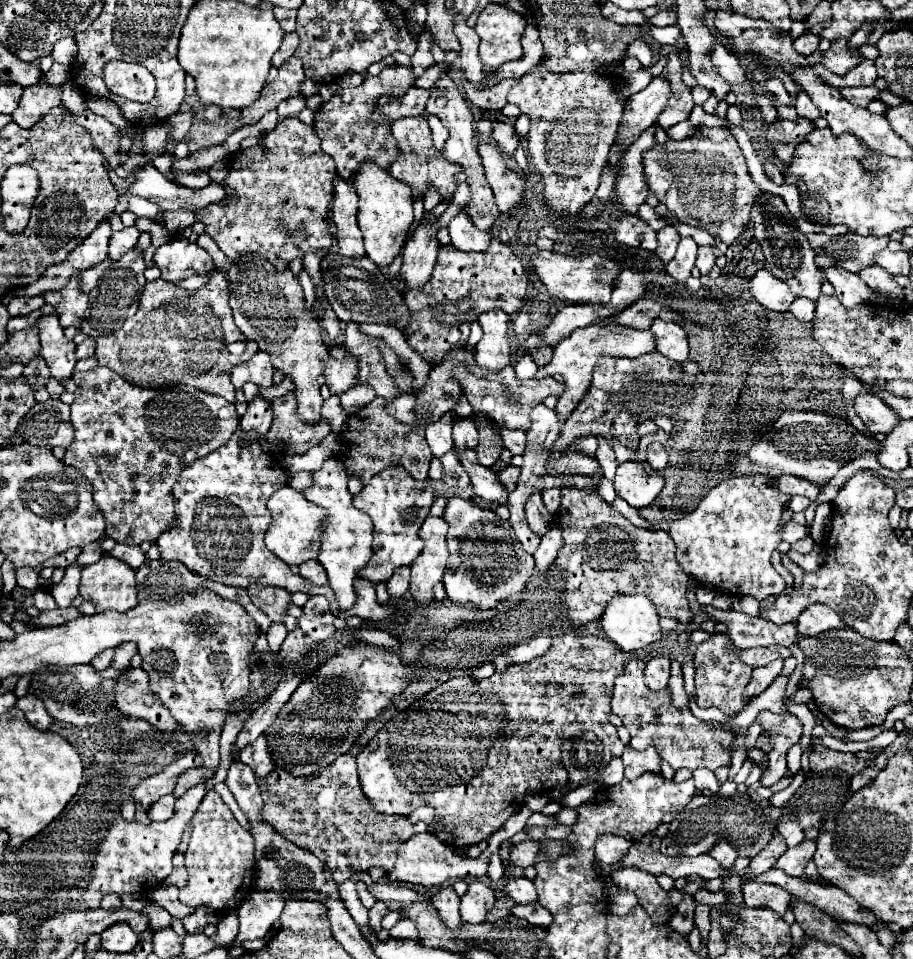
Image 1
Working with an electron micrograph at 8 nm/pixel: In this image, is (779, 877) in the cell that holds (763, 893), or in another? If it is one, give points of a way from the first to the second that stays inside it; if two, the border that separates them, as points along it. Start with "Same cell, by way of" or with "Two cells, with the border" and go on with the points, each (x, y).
Two cells, with the border (743, 881), (757, 880), (766, 884), (774, 884), (774, 886), (789, 892), (789, 895), (793, 896), (794, 901)

